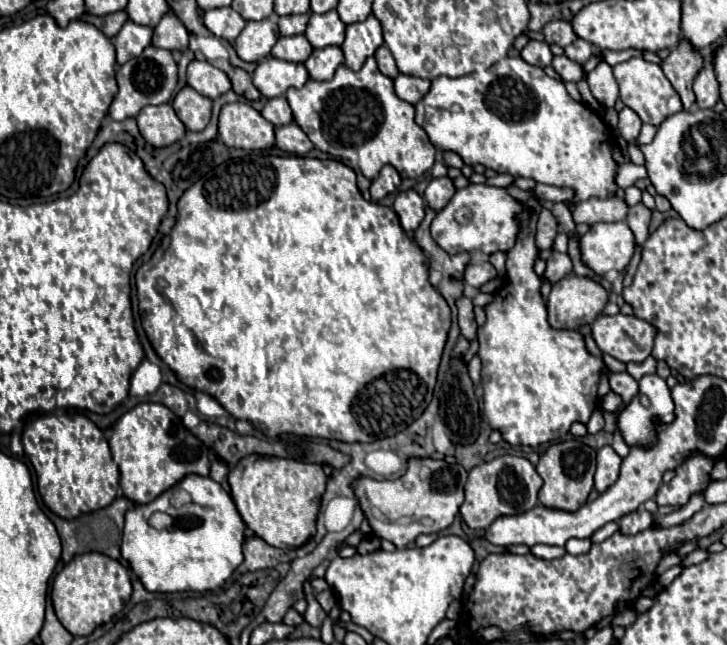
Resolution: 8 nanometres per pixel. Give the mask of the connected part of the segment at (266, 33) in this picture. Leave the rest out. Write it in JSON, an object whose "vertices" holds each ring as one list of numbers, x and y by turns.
{"vertices":[[266,18,262,22,248,22,242,34,236,38,234,48,242,60,260,62,270,54,276,40,278,40,276,22,274,18]]}

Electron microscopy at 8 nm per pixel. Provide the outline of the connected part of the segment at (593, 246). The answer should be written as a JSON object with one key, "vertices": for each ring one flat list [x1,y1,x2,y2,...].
{"vertices":[[600,222,580,238,580,250,584,262,598,276,608,270,620,272,632,260,634,234,626,222]]}

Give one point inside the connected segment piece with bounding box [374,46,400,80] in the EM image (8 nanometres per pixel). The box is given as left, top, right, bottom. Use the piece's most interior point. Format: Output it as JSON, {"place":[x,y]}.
{"place":[386,63]}

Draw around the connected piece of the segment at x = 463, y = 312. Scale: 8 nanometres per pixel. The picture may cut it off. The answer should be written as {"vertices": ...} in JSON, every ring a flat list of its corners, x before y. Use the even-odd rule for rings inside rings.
{"vertices":[[462,296,458,298,458,324,460,324,460,330,462,330,462,336,468,340,468,342,474,342,476,340,476,320,474,320,474,312,472,312,472,300]]}

